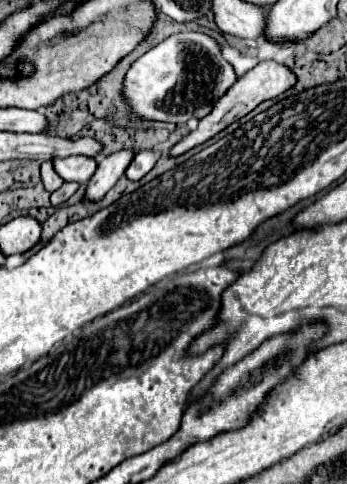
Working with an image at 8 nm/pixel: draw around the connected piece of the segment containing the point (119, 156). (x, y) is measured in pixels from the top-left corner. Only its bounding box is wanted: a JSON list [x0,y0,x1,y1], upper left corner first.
[84,150,134,202]

